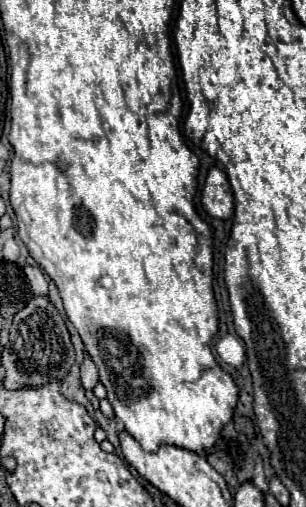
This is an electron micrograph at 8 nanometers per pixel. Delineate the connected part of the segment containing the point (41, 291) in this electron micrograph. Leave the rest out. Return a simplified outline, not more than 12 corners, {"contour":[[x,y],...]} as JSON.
{"contour":[[26,267],[34,295],[48,297],[48,281],[40,267]]}

